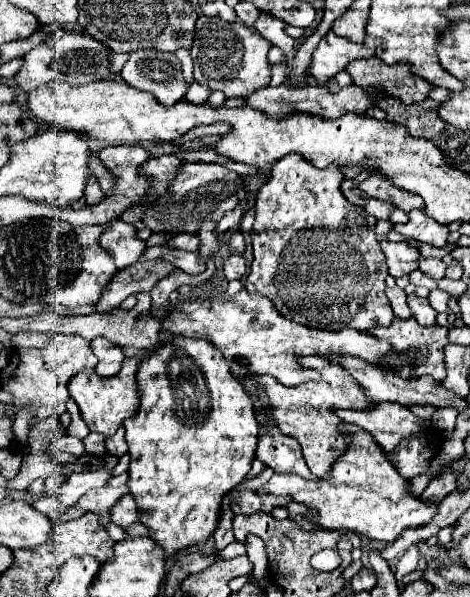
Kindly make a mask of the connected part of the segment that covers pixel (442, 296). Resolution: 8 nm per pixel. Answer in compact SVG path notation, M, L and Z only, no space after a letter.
M433 290L431 294L429 294L429 302L431 302L431 306L437 310L437 312L447 312L447 300L449 300L449 292L445 292L445 290Z

